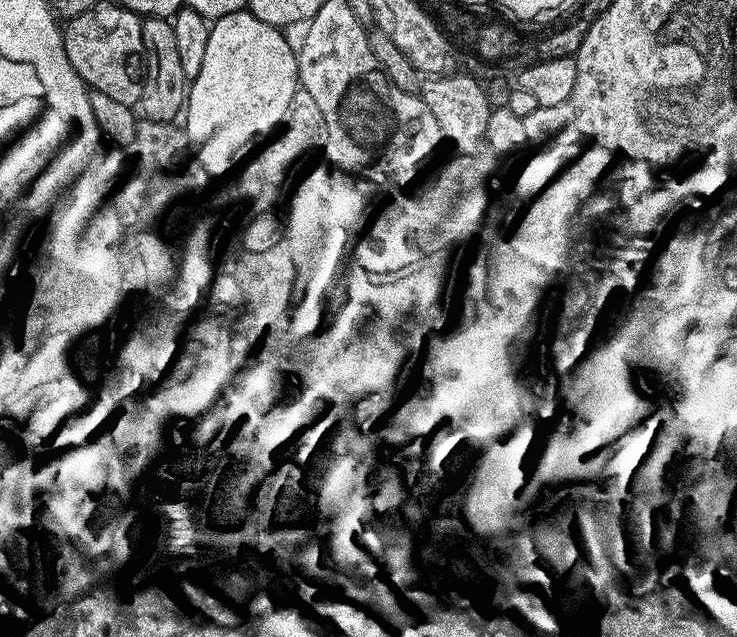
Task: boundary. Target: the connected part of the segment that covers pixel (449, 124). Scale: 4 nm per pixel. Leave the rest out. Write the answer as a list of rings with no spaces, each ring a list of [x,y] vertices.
[[[449,71],[443,76],[428,76],[421,83],[418,95],[426,102],[426,110],[434,114],[441,137],[447,143],[449,140],[459,155],[475,156],[485,147],[486,122],[490,122],[493,105],[488,104],[483,86],[474,77],[456,71]]]

